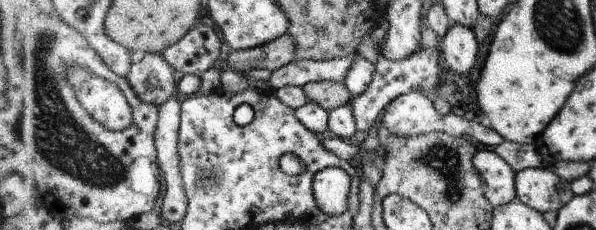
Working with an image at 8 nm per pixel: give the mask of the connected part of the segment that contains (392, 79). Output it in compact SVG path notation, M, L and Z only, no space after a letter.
M422 18L422 40L420 40L420 48L410 54L410 58L406 60L388 60L384 58L384 54L380 52L384 42L377 47L378 58L374 63L374 76L372 76L372 82L368 84L367 90L360 96L351 96L349 104L354 106L356 126L359 126L360 132L366 132L370 130L376 120L382 116L382 112L391 104L395 98L402 97L403 94L411 92L422 92L422 94L430 94L436 84L438 84L438 74L440 74L440 67L442 68L442 62L439 64L440 52L442 52L442 39L439 35L428 26L425 18Z

